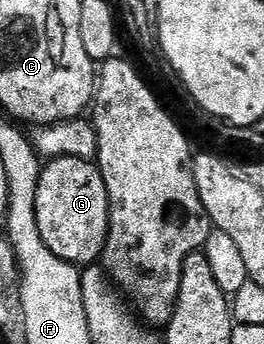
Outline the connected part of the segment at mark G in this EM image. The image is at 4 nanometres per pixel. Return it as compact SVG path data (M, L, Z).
M52 157L39 174L39 186L35 190L35 218L39 222L39 234L43 234L43 242L47 242L47 250L51 250L51 254L78 266L96 265L105 255L105 243L109 237L109 199L101 169L93 160Z

